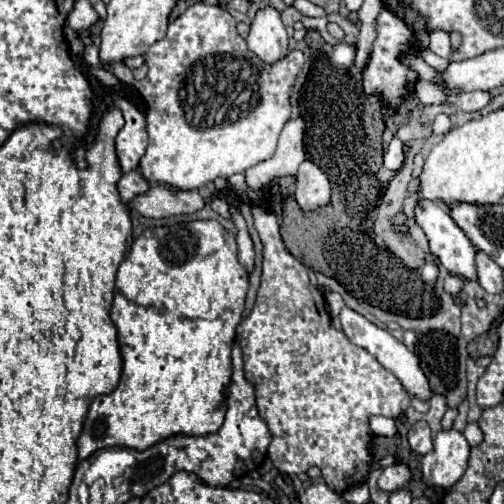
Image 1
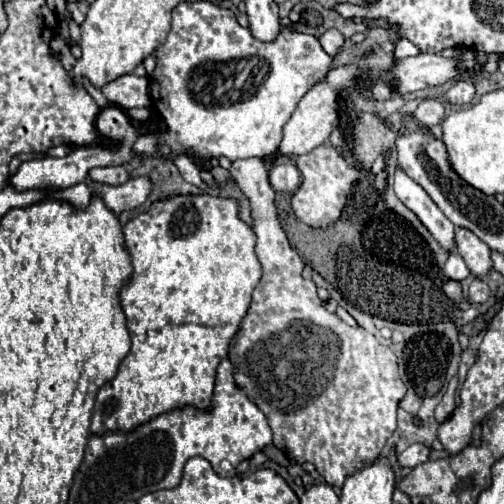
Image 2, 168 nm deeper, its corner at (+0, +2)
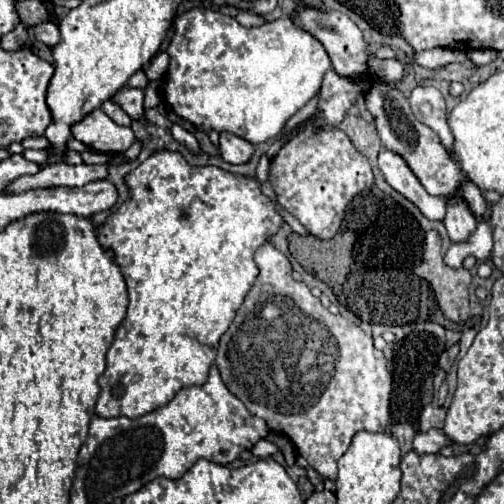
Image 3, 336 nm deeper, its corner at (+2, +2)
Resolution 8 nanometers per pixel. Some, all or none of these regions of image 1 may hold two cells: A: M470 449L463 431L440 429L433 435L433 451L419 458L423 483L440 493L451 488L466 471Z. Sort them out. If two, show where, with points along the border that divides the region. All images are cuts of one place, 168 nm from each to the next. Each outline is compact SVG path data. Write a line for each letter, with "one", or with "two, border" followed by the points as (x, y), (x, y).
A: one

